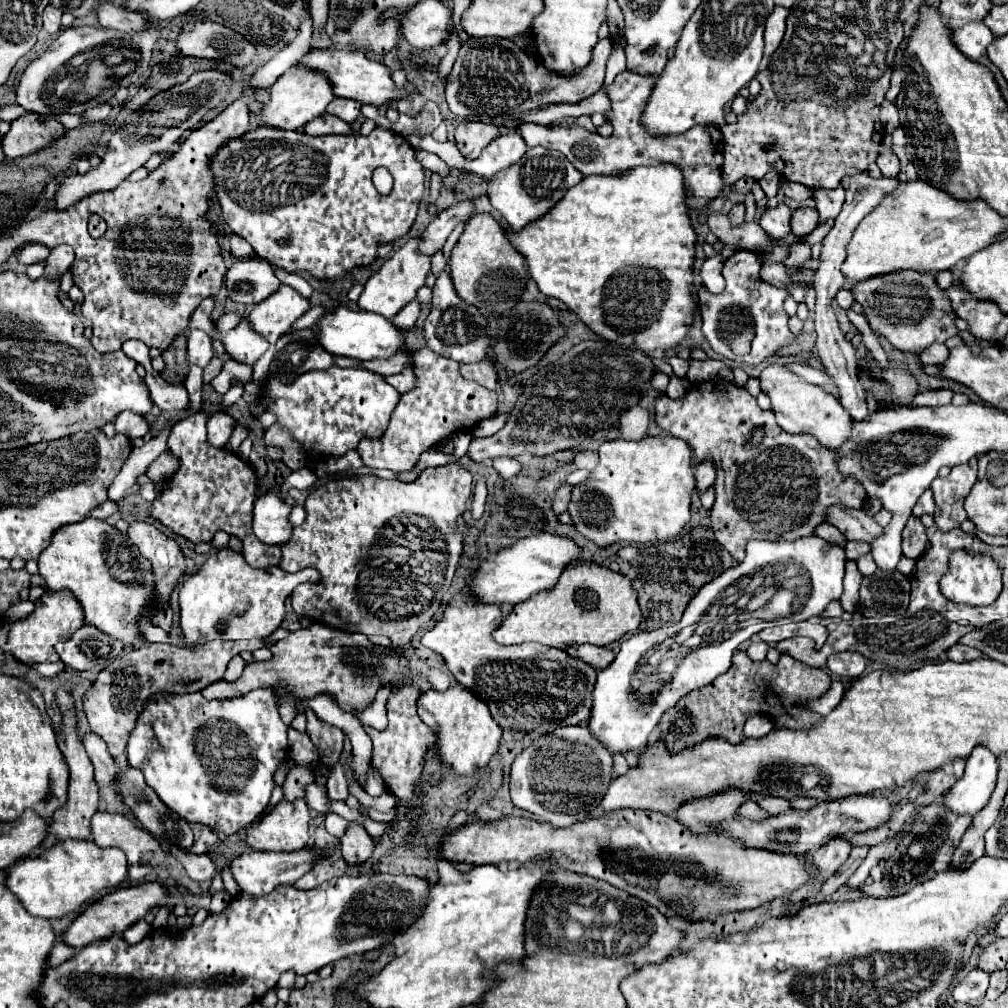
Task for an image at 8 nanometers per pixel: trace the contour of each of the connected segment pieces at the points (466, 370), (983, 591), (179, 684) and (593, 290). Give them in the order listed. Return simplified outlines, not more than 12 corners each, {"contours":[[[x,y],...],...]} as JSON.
{"contours":[[[490,360],[462,364],[460,374],[496,390],[498,370]],[[954,552],[940,590],[988,606],[1002,590],[992,558]],[[264,640],[142,644],[84,694],[92,732],[126,750],[154,694],[200,692]],[[676,164],[586,176],[508,238],[600,338],[686,336]]]}

